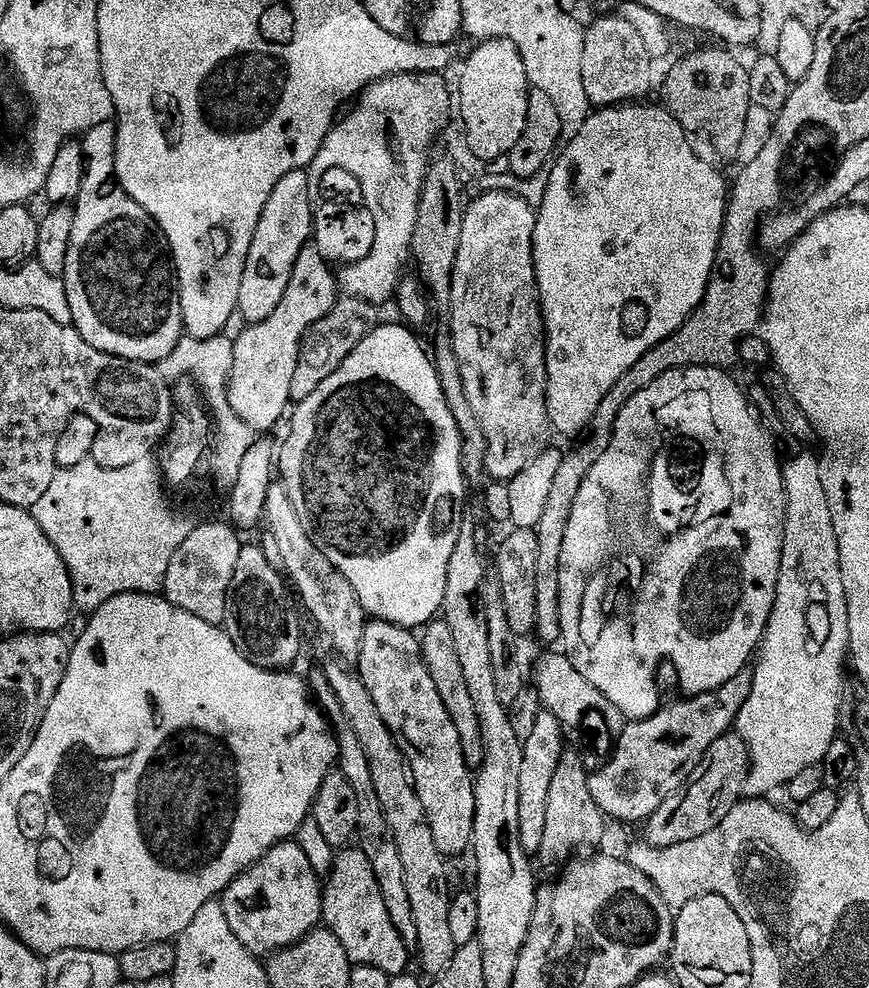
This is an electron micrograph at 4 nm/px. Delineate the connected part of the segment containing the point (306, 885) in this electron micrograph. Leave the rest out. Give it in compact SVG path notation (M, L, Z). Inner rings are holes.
M296 842L273 848L256 867L233 882L224 892L222 903L226 922L230 922L238 942L260 958L303 940L324 915L321 877L311 869L309 859Z

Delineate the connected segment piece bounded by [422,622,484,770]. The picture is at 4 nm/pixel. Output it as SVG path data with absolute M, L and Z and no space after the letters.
M443 622L427 625L422 632L422 647L426 670L430 670L430 678L434 678L434 686L438 686L438 694L442 694L442 706L446 706L446 714L450 714L450 722L454 722L454 730L458 730L458 738L462 742L462 754L466 758L468 767L479 770L484 761L482 726L478 722L478 710L474 710L474 702L470 699L470 689L466 686L462 665L458 662L458 653L454 647L454 637L450 635L450 626Z

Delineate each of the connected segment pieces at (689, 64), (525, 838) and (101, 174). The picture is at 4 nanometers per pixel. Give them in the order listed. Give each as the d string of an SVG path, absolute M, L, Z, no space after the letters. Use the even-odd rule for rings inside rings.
M723 47L704 48L684 56L668 72L664 80L664 100L669 112L693 137L704 136L704 140L724 160L735 161L739 154L743 131L746 130L747 114L751 108L749 69L736 56L731 56Z
M537 711L536 721L532 724L528 736L523 737L524 757L522 758L521 789L518 797L518 828L522 834L522 846L530 854L539 853L542 846L542 834L546 834L546 804L550 802L550 786L558 774L558 764L566 751L564 735L566 729L554 718L554 714Z
M110 119L106 122L98 122L98 126L94 126L88 132L83 133L82 145L84 149L84 177L82 178L82 188L81 193L78 194L76 201L74 203L74 214L73 214L73 234L70 236L70 248L69 248L69 258L66 259L66 268L63 274L64 289L66 290L66 298L70 302L70 314L72 315L71 327L78 330L78 334L82 334L82 338L86 338L86 342L90 342L90 346L94 346L94 350L103 352L105 356L115 356L117 360L122 360L125 362L131 362L133 360L136 364L156 364L159 360L164 360L176 347L179 349L181 347L180 339L185 339L186 333L184 330L184 319L182 318L182 302L180 301L180 285L176 279L176 269L172 263L172 258L170 255L170 249L161 233L156 227L155 220L146 210L142 210L142 206L138 206L138 202L134 202L134 198L130 198L126 194L126 190L122 185L120 185L119 180L116 178L116 143L118 142L118 130L116 129L116 120Z

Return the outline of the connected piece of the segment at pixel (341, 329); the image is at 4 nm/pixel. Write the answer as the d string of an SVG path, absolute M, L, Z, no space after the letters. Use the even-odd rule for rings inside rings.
M351 298L337 299L334 310L326 318L307 332L303 342L300 343L300 357L298 366L294 370L294 382L290 382L291 403L299 406L308 401L314 392L330 378L358 350L358 346L368 337L368 333L377 327L376 320L377 305L367 304L364 300L354 300Z

